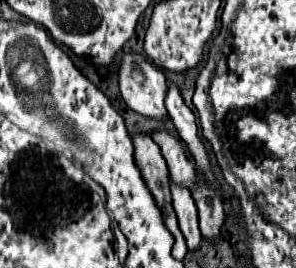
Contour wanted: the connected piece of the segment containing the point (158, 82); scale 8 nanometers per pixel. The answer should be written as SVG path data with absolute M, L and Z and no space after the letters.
M126 52L118 66L118 84L124 102L138 114L154 120L168 116L164 108L166 76L162 68L152 64L146 56Z

